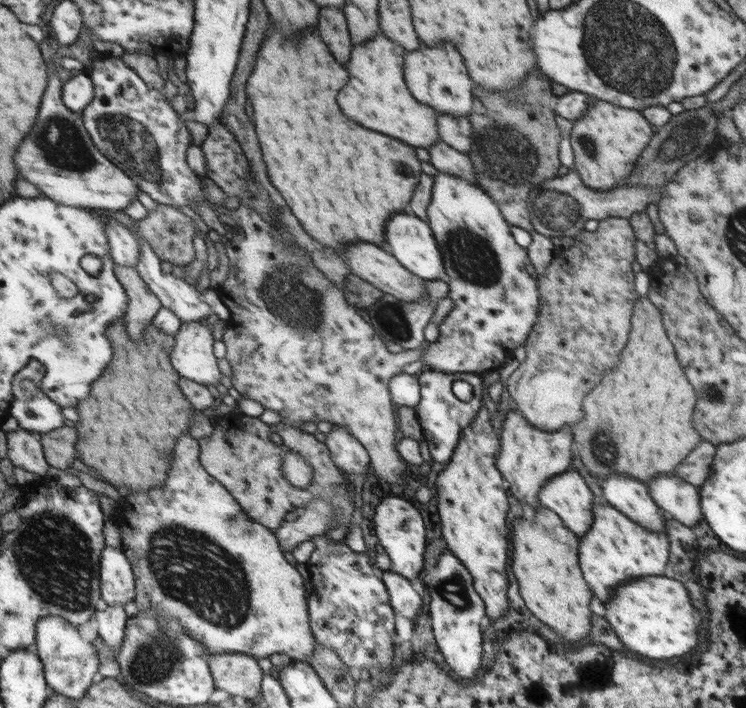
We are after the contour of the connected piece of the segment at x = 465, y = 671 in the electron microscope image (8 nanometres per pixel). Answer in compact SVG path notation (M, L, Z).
M448 549L437 557L431 571L423 576L422 583L427 588L430 602L428 615L432 635L439 652L444 656L447 667L461 678L473 678L481 662L481 632L479 620L483 616L483 602L471 588L471 576L459 559Z

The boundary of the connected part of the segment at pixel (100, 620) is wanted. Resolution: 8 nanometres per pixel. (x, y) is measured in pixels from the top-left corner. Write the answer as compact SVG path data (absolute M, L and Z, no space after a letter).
M108 605L104 612L97 615L98 635L107 647L116 654L123 648L126 624L129 620L123 605Z

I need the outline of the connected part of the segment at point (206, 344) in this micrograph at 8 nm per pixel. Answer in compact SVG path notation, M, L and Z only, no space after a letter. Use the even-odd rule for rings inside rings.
M201 321L182 323L175 337L172 363L180 376L202 385L219 383L220 373L211 352L211 329Z

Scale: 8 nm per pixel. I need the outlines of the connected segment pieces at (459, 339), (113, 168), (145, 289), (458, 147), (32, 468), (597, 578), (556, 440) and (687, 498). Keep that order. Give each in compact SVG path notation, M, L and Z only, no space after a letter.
M437 171L432 176L431 204L427 208L426 223L435 239L445 274L453 308L438 324L437 342L425 344L420 360L430 370L444 373L480 373L499 369L505 358L512 355L517 346L526 342L532 326L539 316L540 294L535 288L535 270L521 248L512 237L510 226L501 214L493 198L467 179Z
M56 73L45 92L37 126L33 126L31 136L17 148L17 168L45 197L61 204L124 211L137 198L141 186L99 150L85 126L83 114L65 106L63 80Z
M116 265L115 269L117 278L124 284L129 297L125 316L128 322L126 329L130 337L138 343L144 337L144 330L164 306L137 268Z
M441 114L437 118L436 129L439 131L439 140L457 152L468 154L472 140L467 116Z
M23 428L8 432L8 458L15 467L35 473L45 479L49 470L44 445L38 434Z
M607 504L593 506L593 526L589 526L589 534L581 536L581 570L585 570L585 582L601 602L607 600L615 586L627 580L637 576L661 576L667 558L665 533L647 532Z
M508 411L501 426L500 453L496 454L495 465L507 480L510 493L527 502L533 510L539 510L539 492L545 481L567 470L571 464L571 431L560 426L553 434L529 426L519 412Z
M659 474L645 485L648 495L666 517L687 527L703 521L698 489L693 485L671 474Z

